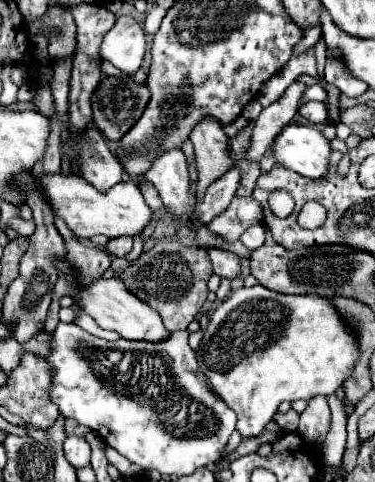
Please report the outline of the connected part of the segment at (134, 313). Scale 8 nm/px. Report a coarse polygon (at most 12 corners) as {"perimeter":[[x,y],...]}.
{"perimeter":[[95,279],[73,299],[103,329],[161,341],[157,311],[119,279]]}

